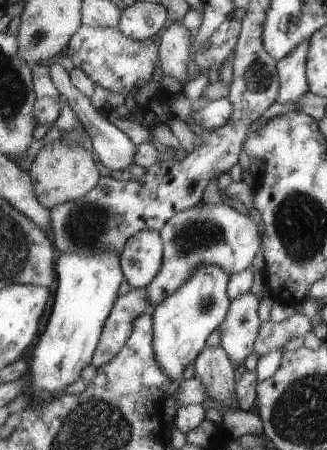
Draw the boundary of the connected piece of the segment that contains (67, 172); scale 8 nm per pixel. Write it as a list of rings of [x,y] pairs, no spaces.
[[[60,138],[49,145],[45,144],[45,147],[41,149],[41,153],[37,155],[37,159],[31,167],[31,177],[33,177],[33,185],[39,201],[52,210],[56,205],[87,195],[100,180],[101,169],[97,167],[97,163],[93,159],[93,152],[89,152],[65,138]]]

